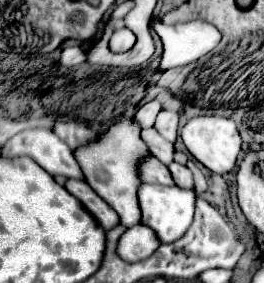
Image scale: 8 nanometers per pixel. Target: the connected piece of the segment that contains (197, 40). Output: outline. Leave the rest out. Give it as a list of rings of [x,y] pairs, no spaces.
[[[153,20],[151,24],[155,32],[161,36],[165,48],[159,70],[177,68],[195,62],[207,52],[211,52],[221,40],[219,30],[201,20],[175,24],[175,26],[161,24],[159,20]]]

